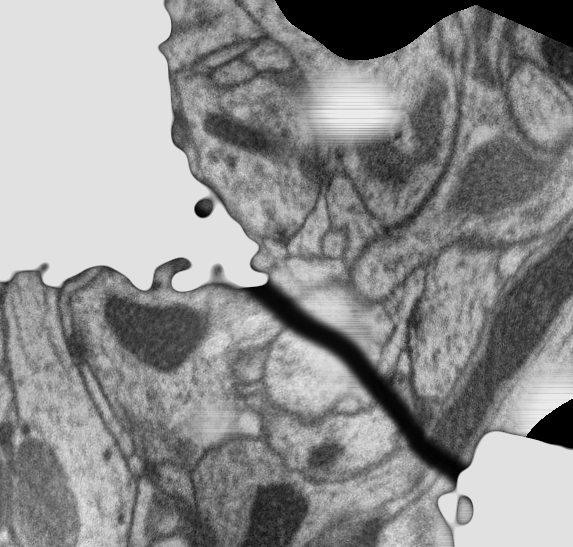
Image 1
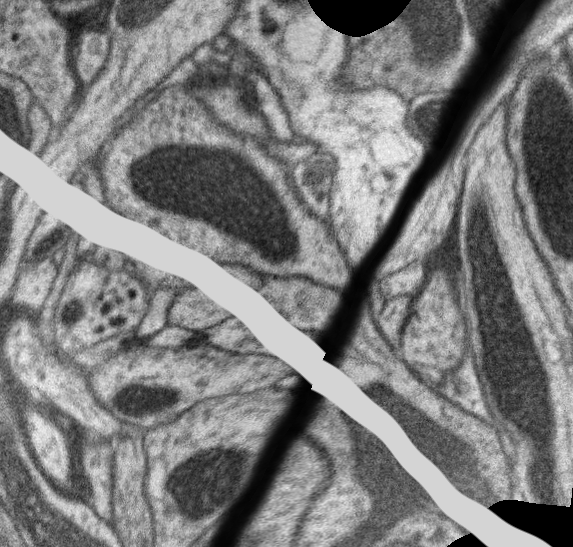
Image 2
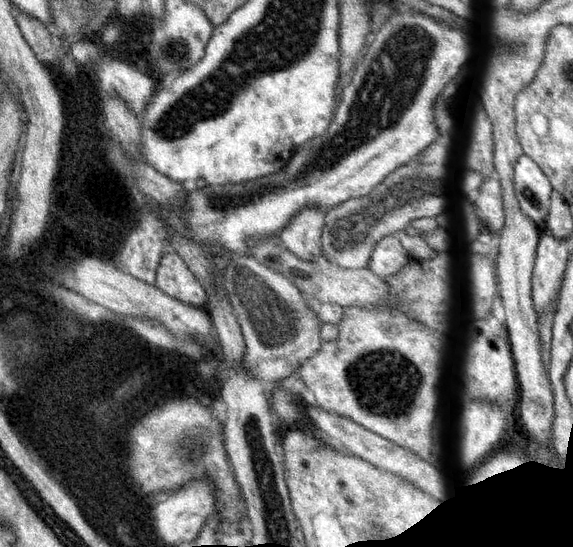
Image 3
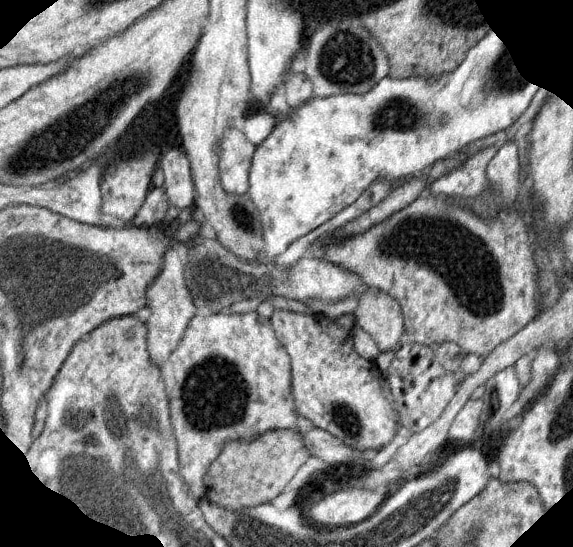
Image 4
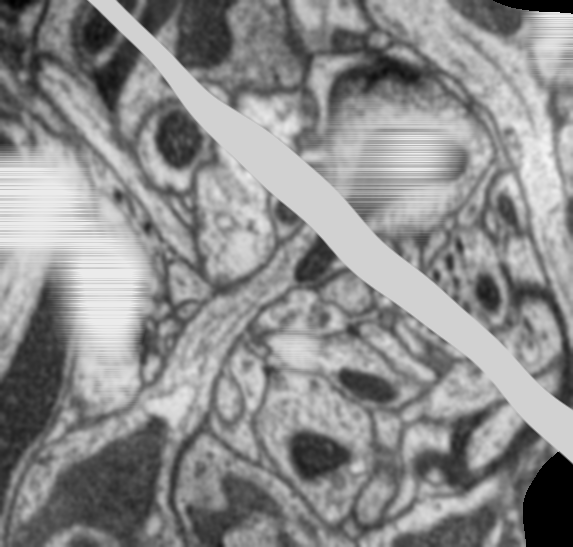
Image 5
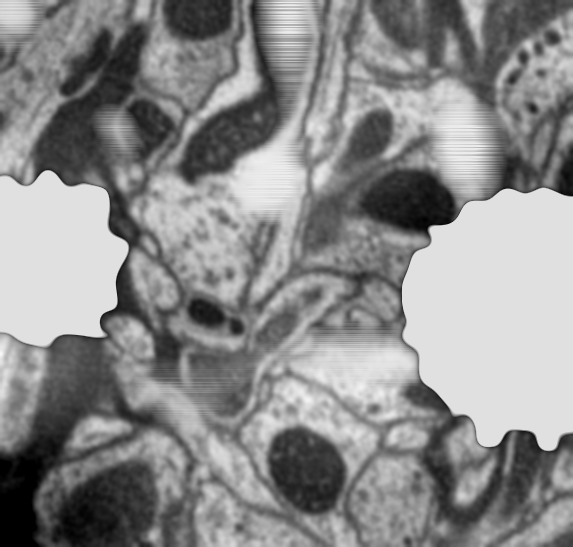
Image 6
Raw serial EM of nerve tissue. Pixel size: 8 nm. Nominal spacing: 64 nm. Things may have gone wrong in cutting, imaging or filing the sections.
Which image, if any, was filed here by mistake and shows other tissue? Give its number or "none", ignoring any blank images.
none

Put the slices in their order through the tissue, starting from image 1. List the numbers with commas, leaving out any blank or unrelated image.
1, 5, 2, 4, 6, 3

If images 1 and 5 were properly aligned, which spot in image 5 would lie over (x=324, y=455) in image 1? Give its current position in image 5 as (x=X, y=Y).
(x=180, y=141)

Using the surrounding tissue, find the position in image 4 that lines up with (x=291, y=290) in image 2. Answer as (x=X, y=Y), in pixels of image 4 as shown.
(x=331, y=280)

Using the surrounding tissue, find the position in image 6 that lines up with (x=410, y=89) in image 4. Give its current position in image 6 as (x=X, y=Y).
(x=216, y=114)

